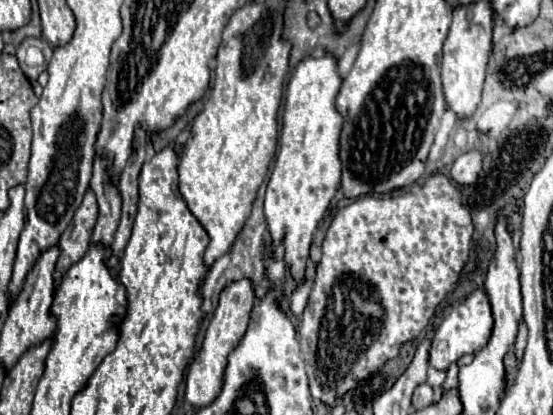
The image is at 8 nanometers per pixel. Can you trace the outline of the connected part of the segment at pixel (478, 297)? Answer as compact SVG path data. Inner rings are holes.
M478 288L466 298L462 298L460 302L456 302L452 310L446 314L446 318L440 322L430 348L430 366L438 370L448 370L448 366L456 362L460 356L478 352L490 340L492 326L494 326L494 318L490 310L490 300L486 298L486 292Z

